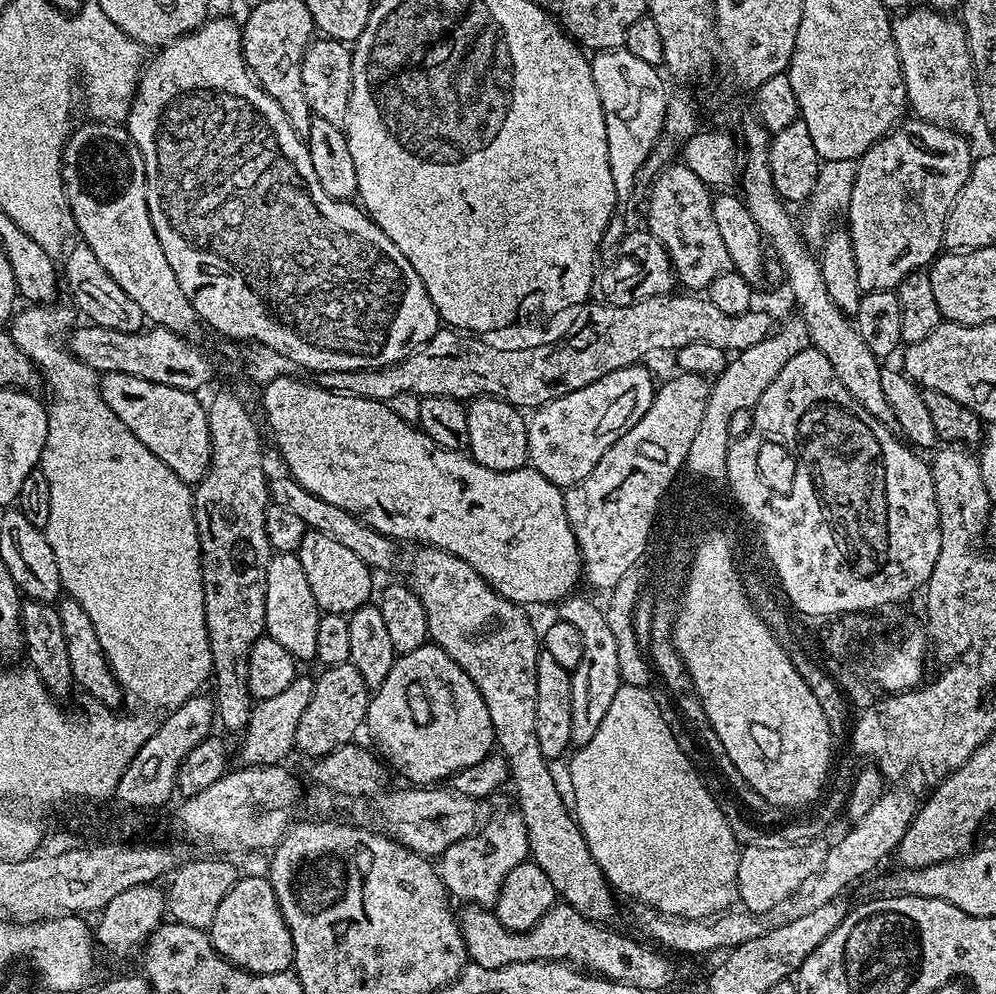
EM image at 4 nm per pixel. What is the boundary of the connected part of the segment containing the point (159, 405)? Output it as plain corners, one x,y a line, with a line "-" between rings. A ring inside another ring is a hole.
106,372
100,376
100,393
124,423
126,430
150,450
180,481
189,486
200,483
212,461
212,443
208,429
208,410
196,392
178,390
174,386
162,386
162,382
146,382
146,378
134,378
134,374

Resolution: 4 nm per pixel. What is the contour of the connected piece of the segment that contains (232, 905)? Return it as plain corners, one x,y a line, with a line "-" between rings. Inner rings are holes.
241,875
222,898
210,929
212,945
234,966
254,974
278,974
292,968
294,946
267,875

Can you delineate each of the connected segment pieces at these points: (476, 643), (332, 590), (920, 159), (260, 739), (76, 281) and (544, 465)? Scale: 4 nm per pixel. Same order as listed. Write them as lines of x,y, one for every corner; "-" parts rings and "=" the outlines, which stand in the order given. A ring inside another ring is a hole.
441,548
417,549
407,579
426,610
431,643
462,666
486,702
498,752
507,760
510,784
516,787
515,807
526,826
531,863
546,870
557,897
578,914
587,920
612,922
617,900
614,889
594,862
573,809
564,805
564,796
548,769
550,761
538,747
534,730
536,663
542,651
538,628
536,632
531,618
515,599
498,594
470,562
=
310,530
302,538
298,555
302,570
306,570
306,582
310,582
310,594
314,594
314,602
321,613
351,614
373,599
373,569
368,568
354,550
342,546
342,542
334,542
334,538
326,538
326,534
=
919,118
905,119
896,125
891,132
887,132
878,142
874,142
870,146
870,150
866,150
856,161
856,177
854,178
854,190
850,194
850,202
846,206
848,212
848,221
846,227
854,242
854,258
858,262
858,282
860,283
861,293
877,292
878,290
892,290
896,285
902,282
902,278
906,278
906,274
918,272
927,269
937,256
941,255
942,245
944,242
944,227
948,221
950,210
954,206
954,198
958,198
958,194
962,190
962,186
966,182
966,178
972,169
972,161
974,152
968,149
967,135
954,132
950,128
944,128
941,124
931,124
929,120
=
304,674
297,675
295,682
286,686
286,690
280,691
275,698
266,698
253,703
250,722
239,737
241,765
259,768
261,764
280,764
288,755
293,754
298,722
301,721
302,714
310,703
313,681
311,675
309,677
=
73,243
67,249
63,260
62,280
66,288
68,284
68,292
72,295
73,300
71,303
77,309
80,307
89,316
87,319
91,323
123,332
138,332
145,327
146,321
142,310
138,310
138,302
134,302
134,298
130,298
130,294
126,294
126,290
122,290
122,286
118,286
118,282
114,282
114,278
110,278
110,274
106,274
106,266
102,266
102,262
98,262
94,250
90,250
88,244
=
643,363
632,364
622,370
614,370
606,374
606,378
598,378
598,382
590,382
590,386
582,386
582,390
574,390
562,398
554,398
550,402
540,405
531,413
528,420
528,459
531,467
541,472
550,482
554,482
561,490
567,490
573,484
578,484
598,466
602,454
650,410
652,396
657,390
657,385
652,384
652,376
644,369

